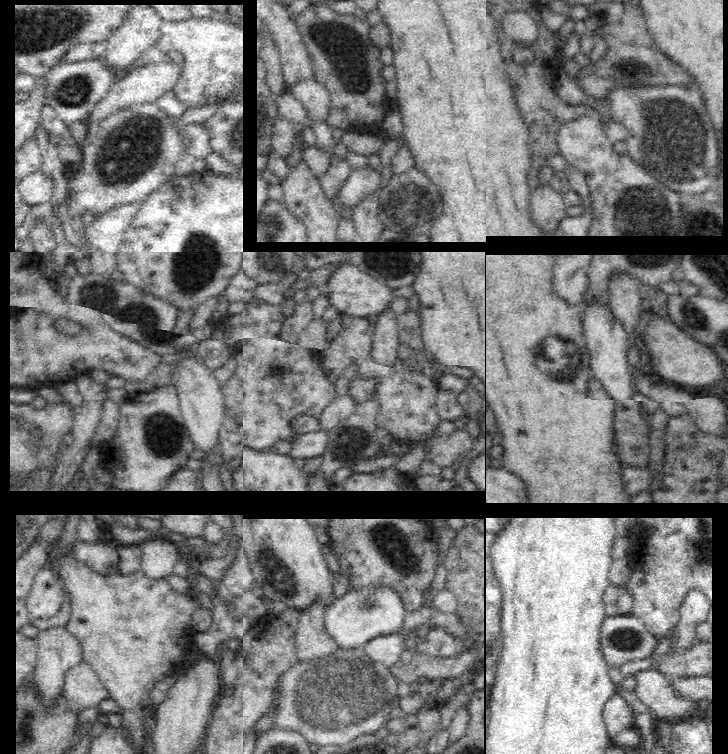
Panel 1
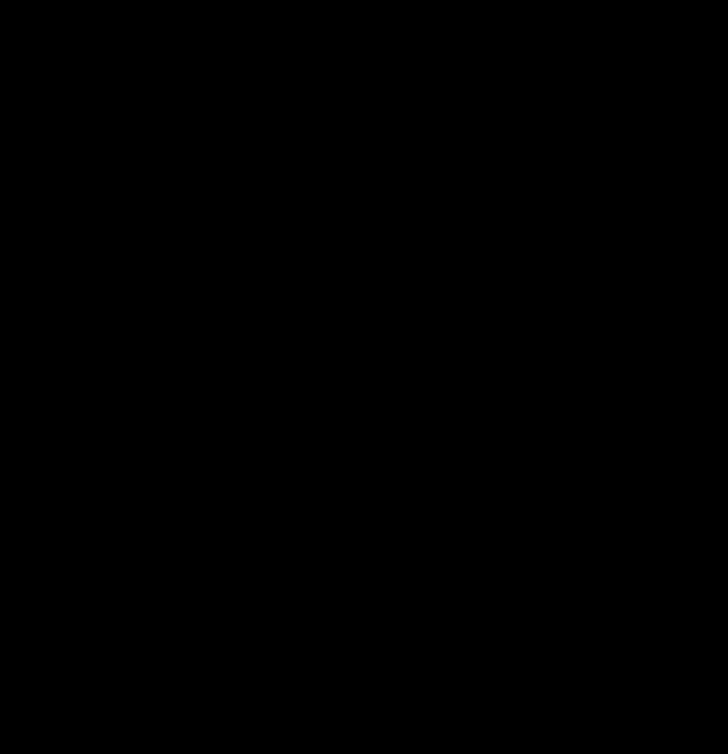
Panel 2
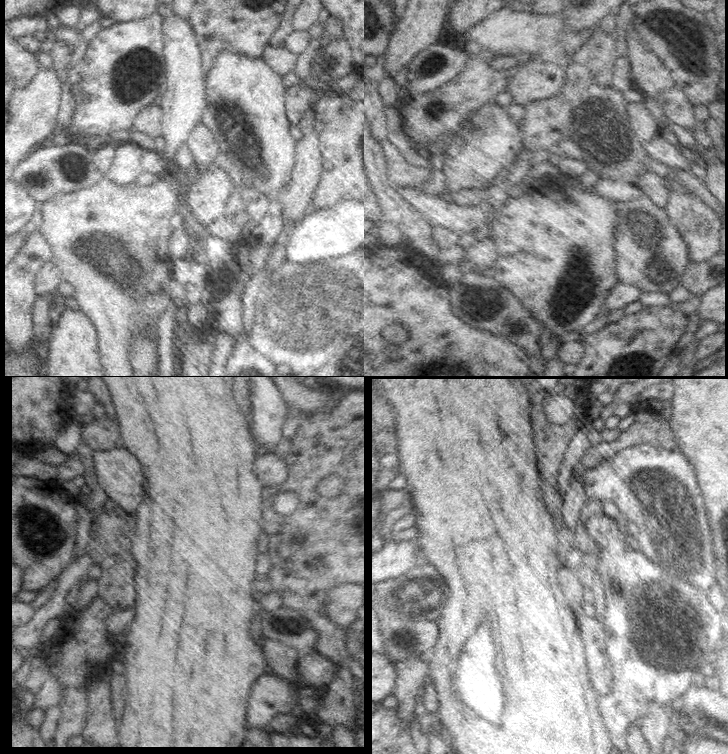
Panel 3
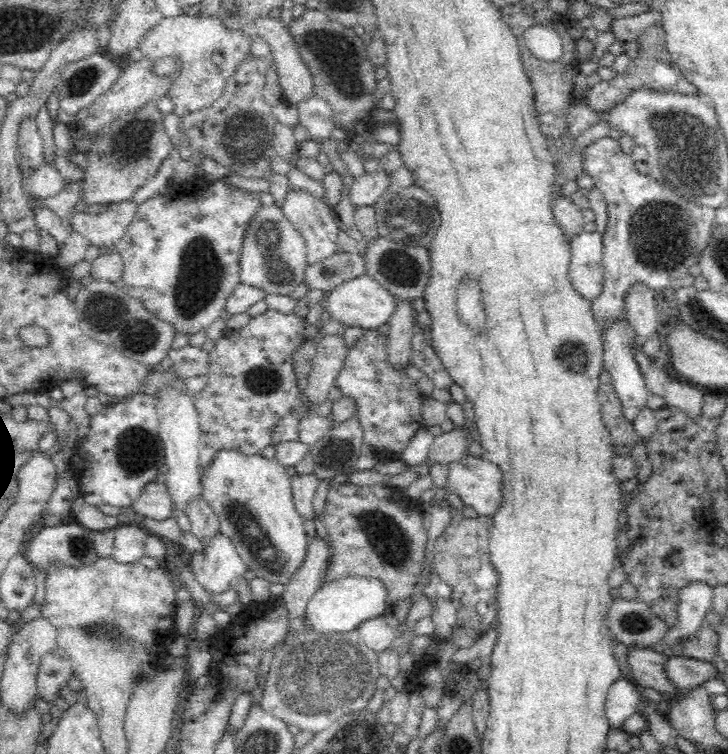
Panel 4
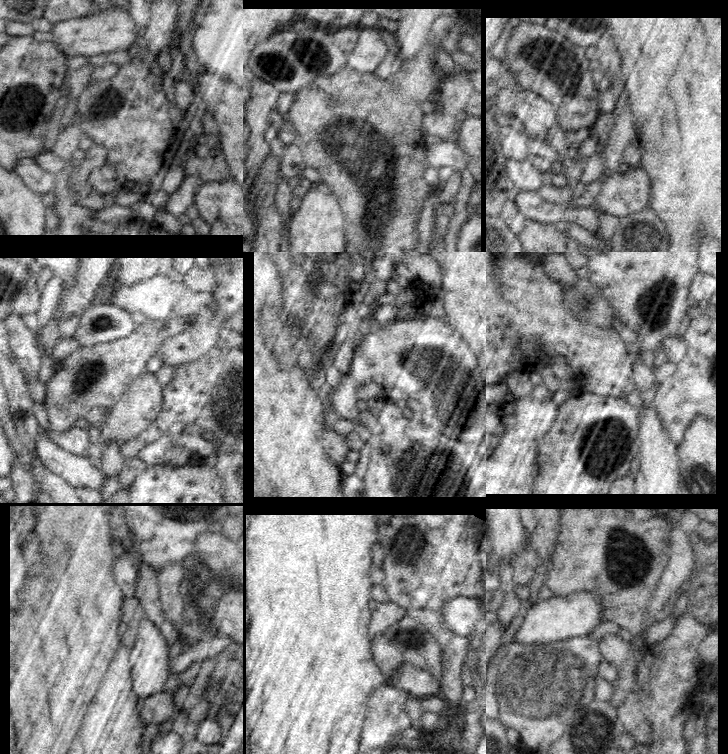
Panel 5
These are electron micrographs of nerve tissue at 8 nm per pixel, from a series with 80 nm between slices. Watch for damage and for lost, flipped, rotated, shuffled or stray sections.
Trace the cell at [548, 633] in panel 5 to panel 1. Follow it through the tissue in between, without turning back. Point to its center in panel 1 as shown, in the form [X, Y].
[361, 614]

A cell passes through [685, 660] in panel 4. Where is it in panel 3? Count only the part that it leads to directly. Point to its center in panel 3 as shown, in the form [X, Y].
[313, 668]

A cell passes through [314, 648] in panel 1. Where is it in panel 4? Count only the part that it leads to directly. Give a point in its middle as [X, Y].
[297, 594]

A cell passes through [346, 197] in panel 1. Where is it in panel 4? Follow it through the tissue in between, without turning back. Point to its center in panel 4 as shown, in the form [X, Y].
[367, 190]

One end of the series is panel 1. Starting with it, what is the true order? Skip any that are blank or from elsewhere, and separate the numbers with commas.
1, 4, 3, 5

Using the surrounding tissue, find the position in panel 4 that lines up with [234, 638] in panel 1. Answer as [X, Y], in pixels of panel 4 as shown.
[204, 624]

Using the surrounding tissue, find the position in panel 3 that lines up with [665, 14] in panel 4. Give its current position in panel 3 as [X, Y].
[675, 383]

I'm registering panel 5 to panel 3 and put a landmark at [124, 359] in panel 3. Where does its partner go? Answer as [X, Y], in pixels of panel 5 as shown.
[365, 242]

